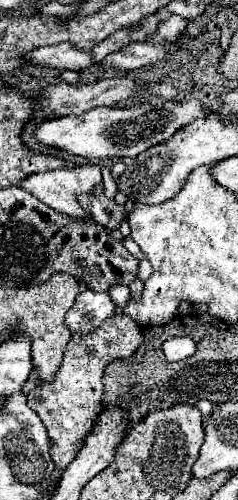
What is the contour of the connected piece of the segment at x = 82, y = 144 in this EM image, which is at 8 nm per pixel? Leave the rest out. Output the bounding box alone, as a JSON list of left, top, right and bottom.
[33,100,205,160]

